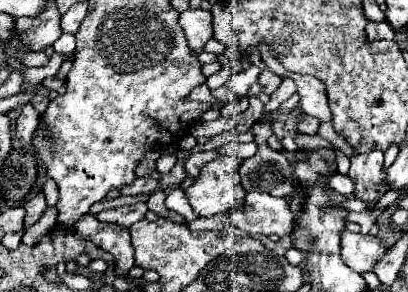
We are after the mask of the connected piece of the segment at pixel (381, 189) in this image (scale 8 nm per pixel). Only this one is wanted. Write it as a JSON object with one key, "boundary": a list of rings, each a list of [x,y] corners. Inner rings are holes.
{"boundary":[[[354,152],[350,162],[352,164],[350,164],[348,176],[356,184],[354,196],[358,200],[370,202],[368,208],[374,208],[376,202],[388,192],[386,172],[382,172],[384,154],[382,152],[368,152],[368,154]]]}

